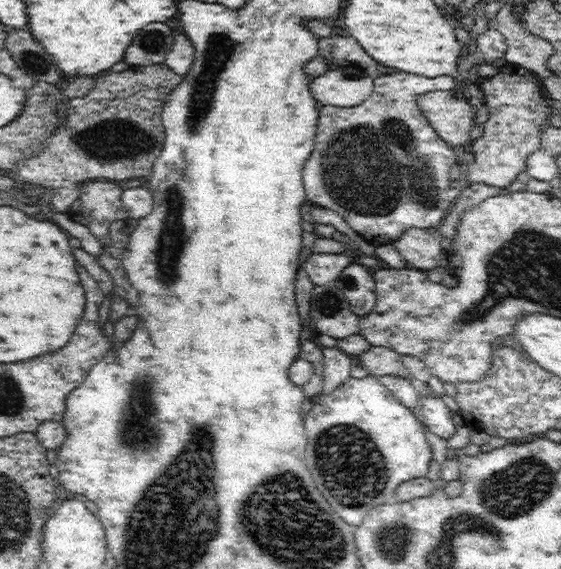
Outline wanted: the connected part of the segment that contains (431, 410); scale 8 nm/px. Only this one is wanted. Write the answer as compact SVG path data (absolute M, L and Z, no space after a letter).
M428 397L420 403L424 423L432 434L449 440L456 431L452 420L453 412L438 397Z

